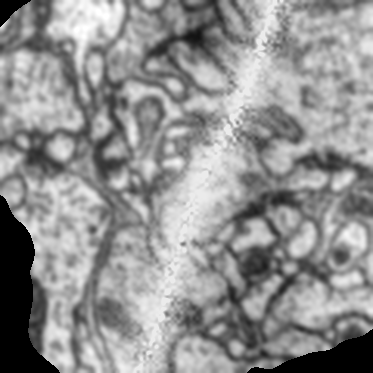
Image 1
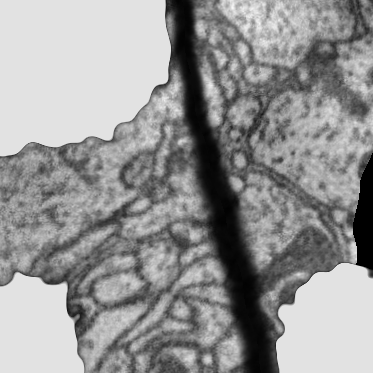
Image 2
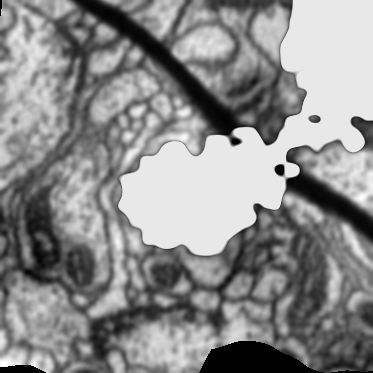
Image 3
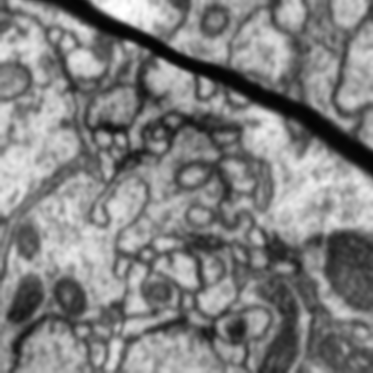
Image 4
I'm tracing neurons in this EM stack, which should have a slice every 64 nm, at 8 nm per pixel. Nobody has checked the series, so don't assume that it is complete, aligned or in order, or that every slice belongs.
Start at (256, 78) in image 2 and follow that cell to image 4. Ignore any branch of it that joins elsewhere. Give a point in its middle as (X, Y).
(129, 77)

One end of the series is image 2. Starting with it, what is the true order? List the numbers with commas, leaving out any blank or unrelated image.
2, 1, 4, 3

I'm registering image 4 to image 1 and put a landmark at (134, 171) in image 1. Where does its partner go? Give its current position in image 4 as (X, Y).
(122, 136)

